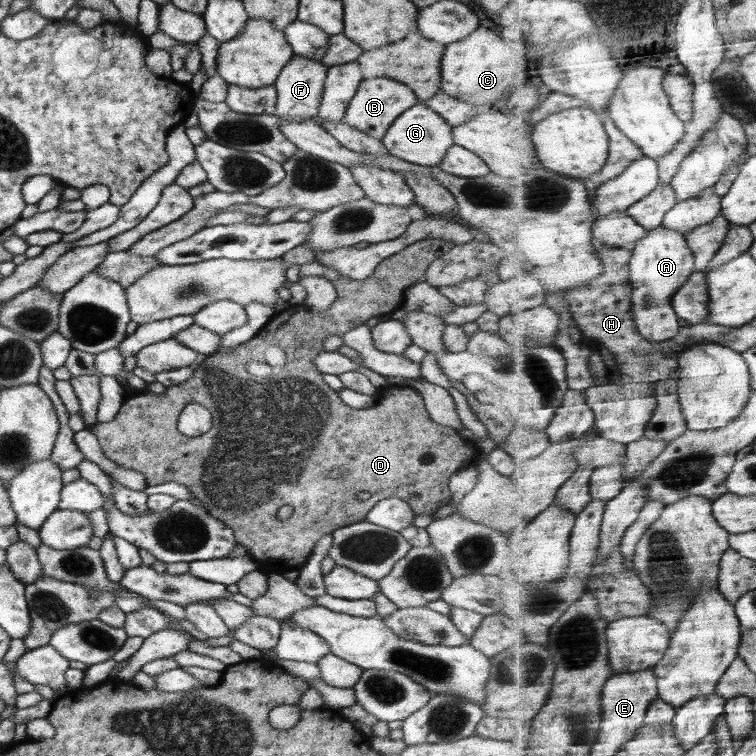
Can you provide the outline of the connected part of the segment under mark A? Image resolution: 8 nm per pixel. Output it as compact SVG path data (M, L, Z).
M664 226L652 230L646 239L636 245L631 261L631 283L635 285L632 294L632 312L640 332L648 340L669 341L683 330L680 315L672 304L674 296L695 274L696 256L688 244L687 237L678 230Z

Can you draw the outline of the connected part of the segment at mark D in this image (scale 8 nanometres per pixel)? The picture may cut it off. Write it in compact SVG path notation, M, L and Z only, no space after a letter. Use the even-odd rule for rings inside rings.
M436 238L420 240L420 242L416 242L408 246L408 248L404 248L404 251L382 260L382 262L376 266L374 273L368 276L364 281L352 280L351 278L340 275L334 268L326 267L318 261L310 260L308 264L300 268L299 275L300 277L318 276L328 279L335 293L334 302L328 310L324 312L312 312L306 309L304 304L290 305L288 309L276 313L271 318L271 321L265 324L264 328L262 328L254 338L248 340L248 342L243 342L234 347L230 353L215 353L214 355L206 357L205 360L198 365L196 371L192 372L192 376L190 376L188 380L165 388L162 394L154 394L154 392L145 390L127 395L118 414L114 417L114 420L100 423L96 422L96 425L92 426L92 432L96 435L96 438L98 438L104 456L124 468L141 472L146 479L147 486L156 486L168 482L183 484L187 490L193 494L197 503L208 511L208 514L221 520L226 526L234 530L233 535L235 536L235 540L246 547L248 555L251 555L258 563L266 562L275 572L287 573L288 571L296 570L306 562L306 559L314 550L316 543L324 534L331 533L333 530L343 527L344 525L354 524L357 521L366 521L368 512L370 512L380 500L398 498L404 500L404 502L412 508L415 515L428 514L432 516L442 507L444 500L451 500L449 478L456 472L456 469L460 470L460 468L467 467L468 465L476 466L480 459L479 450L477 450L476 445L477 441L466 441L453 428L448 428L447 426L442 426L434 422L425 409L421 394L410 387L381 385L381 392L377 394L376 402L370 409L356 409L350 408L350 406L344 406L344 402L342 402L337 395L337 391L330 388L330 386L322 380L322 373L316 371L314 358L320 356L322 352L326 352L322 344L324 339L328 338L328 336L341 337L345 332L348 332L348 330L364 325L372 316L392 313L393 311L401 309L405 302L404 294L406 290L408 290L410 286L414 286L414 284L426 282L425 276L428 268L430 268L430 264L432 264L434 260L438 260L440 256L444 256L444 254L448 253L453 246L454 244L450 242L444 242L444 240L438 240ZM268 346L278 346L278 348L284 350L284 354L286 354L284 364L272 366L272 370L276 368L278 374L270 374L268 378L260 378L260 376L248 374L248 370L246 370L248 358L256 358L256 354L258 354L258 358L260 358L260 356L262 356L260 352L264 352ZM188 403L201 404L212 413L212 428L207 433L201 434L200 436L184 436L181 432L178 432L177 422L179 414ZM360 491L370 492L370 499L364 501L358 500L356 495Z

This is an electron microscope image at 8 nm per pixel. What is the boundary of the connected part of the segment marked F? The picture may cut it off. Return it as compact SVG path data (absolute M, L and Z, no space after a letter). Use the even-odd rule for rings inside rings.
M296 54L292 56L284 65L273 84L273 87L277 90L275 115L279 120L299 121L312 118L317 119L326 77L327 67L320 61L310 60L308 57L301 57Z

